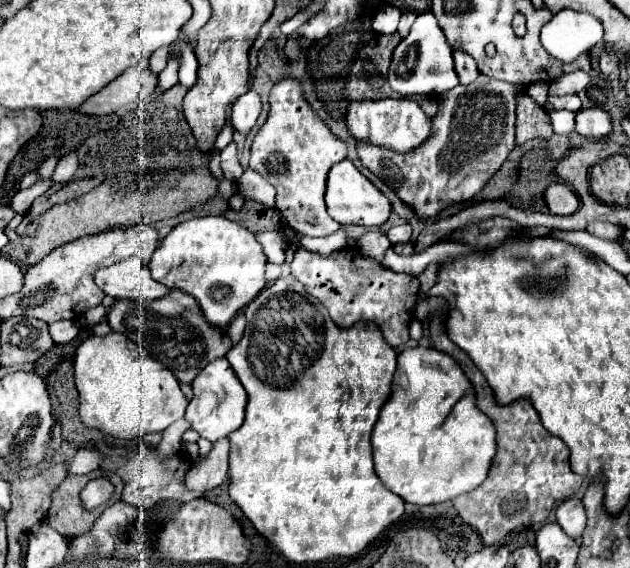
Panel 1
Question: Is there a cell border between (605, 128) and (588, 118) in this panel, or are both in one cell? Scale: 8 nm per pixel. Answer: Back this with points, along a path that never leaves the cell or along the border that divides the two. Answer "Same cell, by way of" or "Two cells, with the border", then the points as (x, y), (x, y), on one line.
Same cell, by way of (597, 119)

